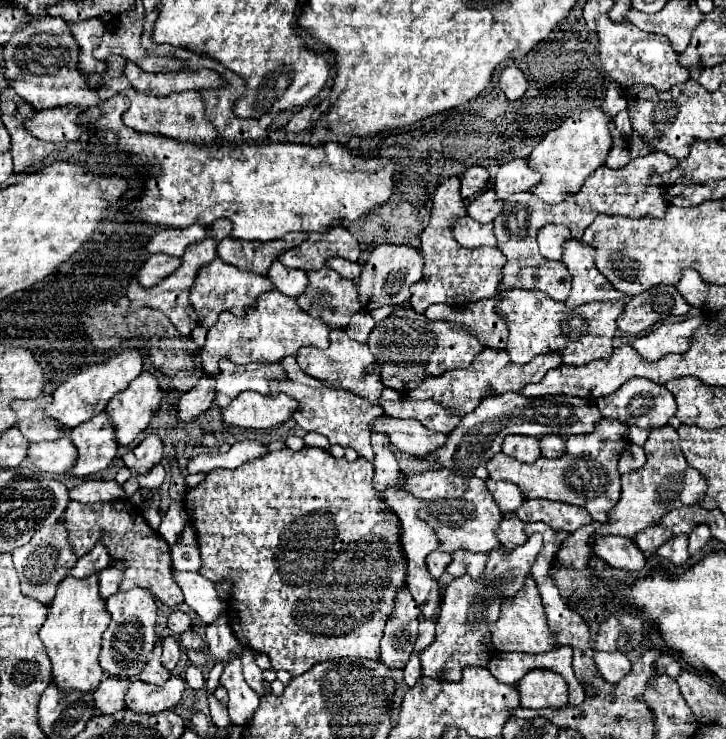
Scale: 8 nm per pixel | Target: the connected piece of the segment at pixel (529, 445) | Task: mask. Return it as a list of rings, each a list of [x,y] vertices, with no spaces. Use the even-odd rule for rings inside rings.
[[[506,436],[502,442],[502,452],[518,462],[534,462],[540,456],[538,438],[532,436]]]

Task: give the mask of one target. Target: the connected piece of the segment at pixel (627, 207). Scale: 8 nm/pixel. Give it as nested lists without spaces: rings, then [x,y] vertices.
[[[652,152],[648,156],[630,160],[624,168],[618,168],[618,170],[602,166],[590,176],[590,180],[586,180],[584,188],[578,192],[576,198],[584,204],[590,204],[594,208],[594,212],[598,212],[598,214],[626,216],[626,218],[642,218],[642,216],[660,218],[668,206],[668,202],[664,198],[666,186],[648,186],[648,180],[650,180],[650,174],[668,172],[668,170],[676,168],[676,164],[678,164],[678,160],[670,158],[666,152]]]

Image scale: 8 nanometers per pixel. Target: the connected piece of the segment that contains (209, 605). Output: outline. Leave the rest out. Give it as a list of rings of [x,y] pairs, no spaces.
[[[174,570],[174,580],[184,592],[186,613],[194,623],[200,623],[198,617],[200,616],[204,624],[212,624],[218,616],[226,614],[226,602],[218,596],[214,582],[206,580],[198,572],[178,572],[178,570]]]

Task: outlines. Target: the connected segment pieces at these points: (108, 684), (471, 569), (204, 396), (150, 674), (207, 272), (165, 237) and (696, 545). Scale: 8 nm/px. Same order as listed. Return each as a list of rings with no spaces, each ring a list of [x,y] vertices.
[[[122,678],[102,680],[94,692],[94,714],[92,716],[104,716],[104,714],[114,714],[122,710],[124,694],[128,686],[130,686],[130,680],[122,680]]]
[[[456,550],[452,554],[452,562],[446,566],[446,572],[454,578],[466,576],[466,574],[470,574],[470,578],[478,578],[482,576],[486,562],[488,562],[488,554],[482,554],[482,552],[472,554],[466,550]]]
[[[206,374],[200,378],[198,386],[186,392],[176,404],[176,420],[178,422],[192,422],[196,416],[206,412],[214,402],[214,380]]]
[[[158,640],[158,642],[156,642],[156,648],[154,648],[154,652],[152,652],[150,662],[148,662],[146,668],[138,674],[138,678],[140,678],[142,682],[162,686],[162,684],[170,678],[170,672],[160,664],[160,652],[162,652],[162,648],[160,648],[160,640]]]
[[[214,260],[200,268],[200,272],[192,284],[192,290],[190,290],[190,304],[194,306],[194,310],[200,318],[200,324],[204,328],[212,328],[216,324],[216,318],[220,312],[228,310],[234,316],[244,316],[244,310],[248,306],[252,306],[262,292],[270,292],[270,290],[274,290],[274,284],[270,284],[270,280],[266,276],[260,276],[256,272],[244,272],[222,260]]]
[[[192,224],[186,226],[182,230],[174,230],[174,228],[160,228],[156,232],[156,236],[148,242],[146,250],[150,254],[168,254],[168,256],[182,256],[186,246],[192,242],[198,242],[206,236],[206,226],[200,224]]]
[[[706,524],[694,526],[694,530],[692,530],[692,534],[690,534],[690,544],[688,544],[690,556],[694,556],[700,548],[704,548],[708,540],[710,540],[710,528],[708,528]]]

